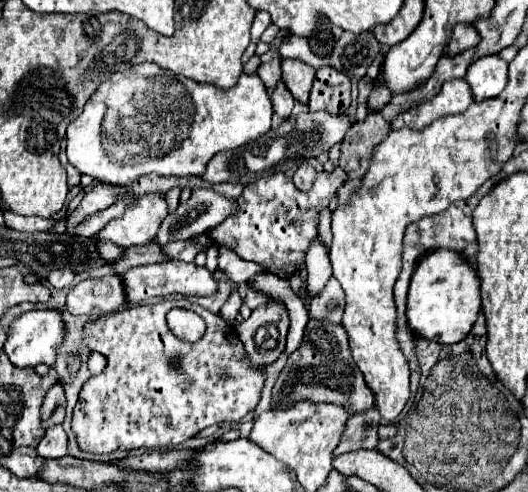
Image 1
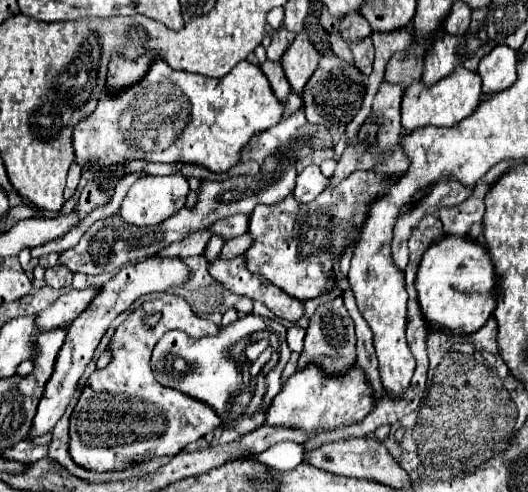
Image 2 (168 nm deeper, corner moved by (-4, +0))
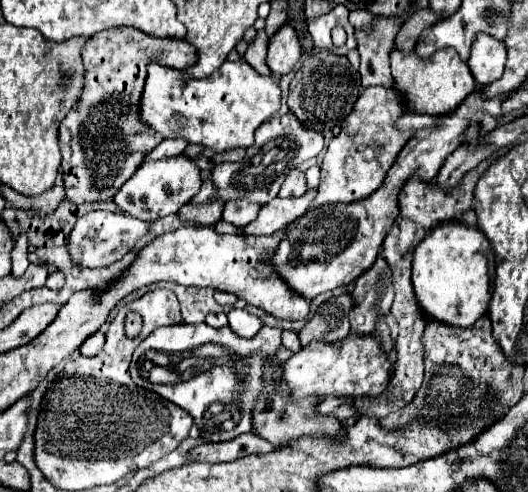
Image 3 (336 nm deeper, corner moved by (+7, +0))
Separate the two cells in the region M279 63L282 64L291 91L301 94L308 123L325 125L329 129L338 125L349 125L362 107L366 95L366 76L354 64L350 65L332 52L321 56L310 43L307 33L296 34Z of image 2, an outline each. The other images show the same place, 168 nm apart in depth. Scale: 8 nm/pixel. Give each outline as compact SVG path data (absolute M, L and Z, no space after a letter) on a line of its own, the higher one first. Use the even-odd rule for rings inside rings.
M307 33L296 34L296 38L279 61L292 92L303 93L304 86L316 71L320 58L321 54L310 43Z
M332 52L324 54L301 94L306 120L310 124L325 125L329 129L349 125L363 105L366 85L366 76L354 64L350 65Z

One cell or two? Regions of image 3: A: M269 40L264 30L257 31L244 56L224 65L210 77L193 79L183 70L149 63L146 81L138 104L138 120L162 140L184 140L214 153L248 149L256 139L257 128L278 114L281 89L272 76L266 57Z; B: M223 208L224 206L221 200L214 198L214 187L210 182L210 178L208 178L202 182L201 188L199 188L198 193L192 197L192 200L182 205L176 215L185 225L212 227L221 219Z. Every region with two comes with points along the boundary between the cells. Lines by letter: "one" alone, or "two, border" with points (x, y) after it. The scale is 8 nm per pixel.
A: two, border (240, 57), (260, 74), (271, 76)
B: one

